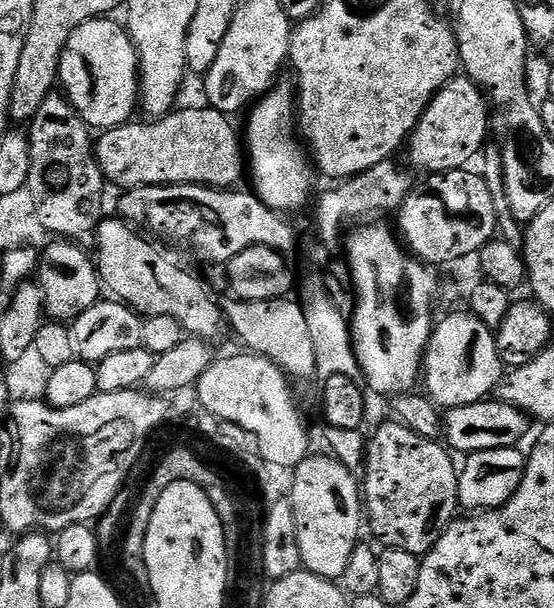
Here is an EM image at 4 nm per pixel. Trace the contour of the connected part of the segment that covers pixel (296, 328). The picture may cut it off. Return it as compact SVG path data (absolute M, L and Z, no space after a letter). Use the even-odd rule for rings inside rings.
M291 298L273 299L271 301L251 301L240 302L237 299L228 299L228 303L222 305L225 313L226 323L230 329L241 338L252 353L260 357L272 359L282 371L294 381L309 380L315 378L317 374L317 365L315 364L315 348L312 347L311 336L307 333L307 322L305 318L304 307L298 301L291 301Z

